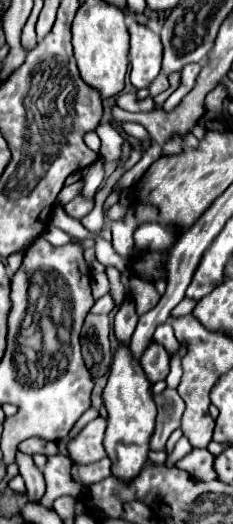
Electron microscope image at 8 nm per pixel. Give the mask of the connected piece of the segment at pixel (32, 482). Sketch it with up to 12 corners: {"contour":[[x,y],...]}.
{"contour":[[16,450],[28,500],[40,502],[46,490],[42,470],[30,454]]}

